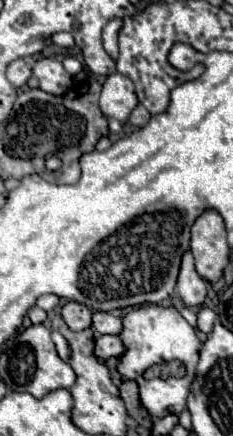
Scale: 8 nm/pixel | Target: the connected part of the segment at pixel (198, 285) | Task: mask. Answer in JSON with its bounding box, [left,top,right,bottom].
[177,250,207,308]

